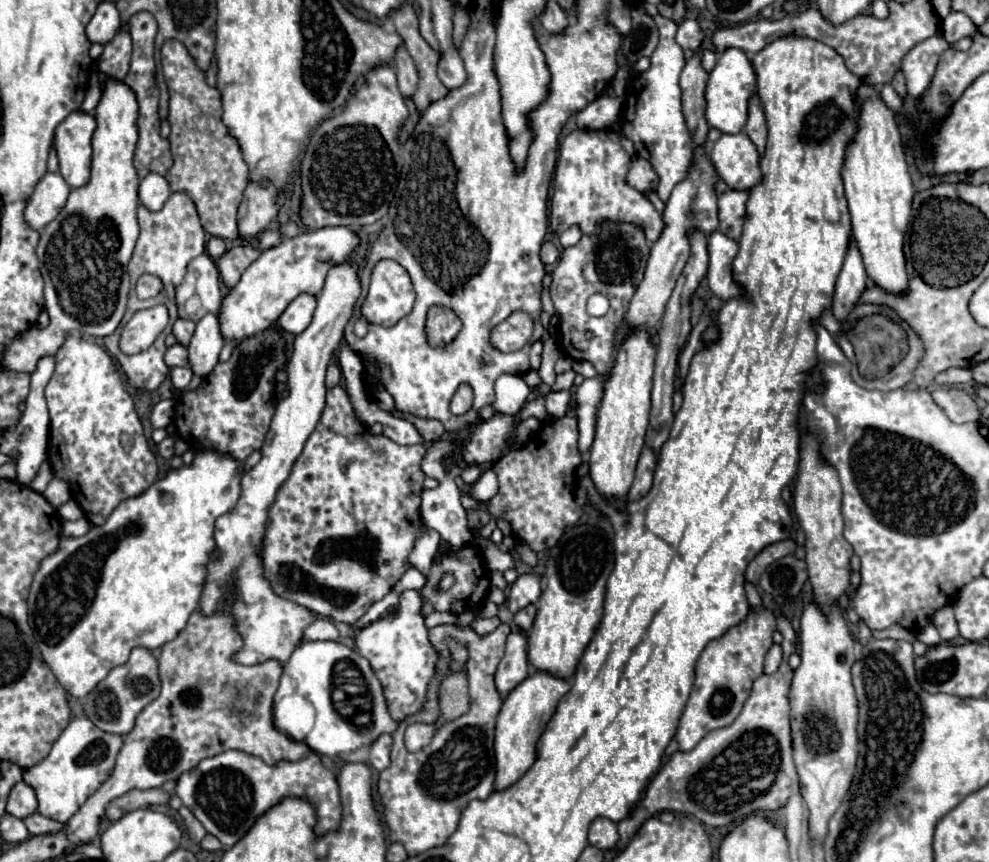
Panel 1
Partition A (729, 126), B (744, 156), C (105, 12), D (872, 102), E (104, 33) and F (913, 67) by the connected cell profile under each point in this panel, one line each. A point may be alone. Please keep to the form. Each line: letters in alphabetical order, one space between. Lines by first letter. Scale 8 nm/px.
A
B
C E
D
F

